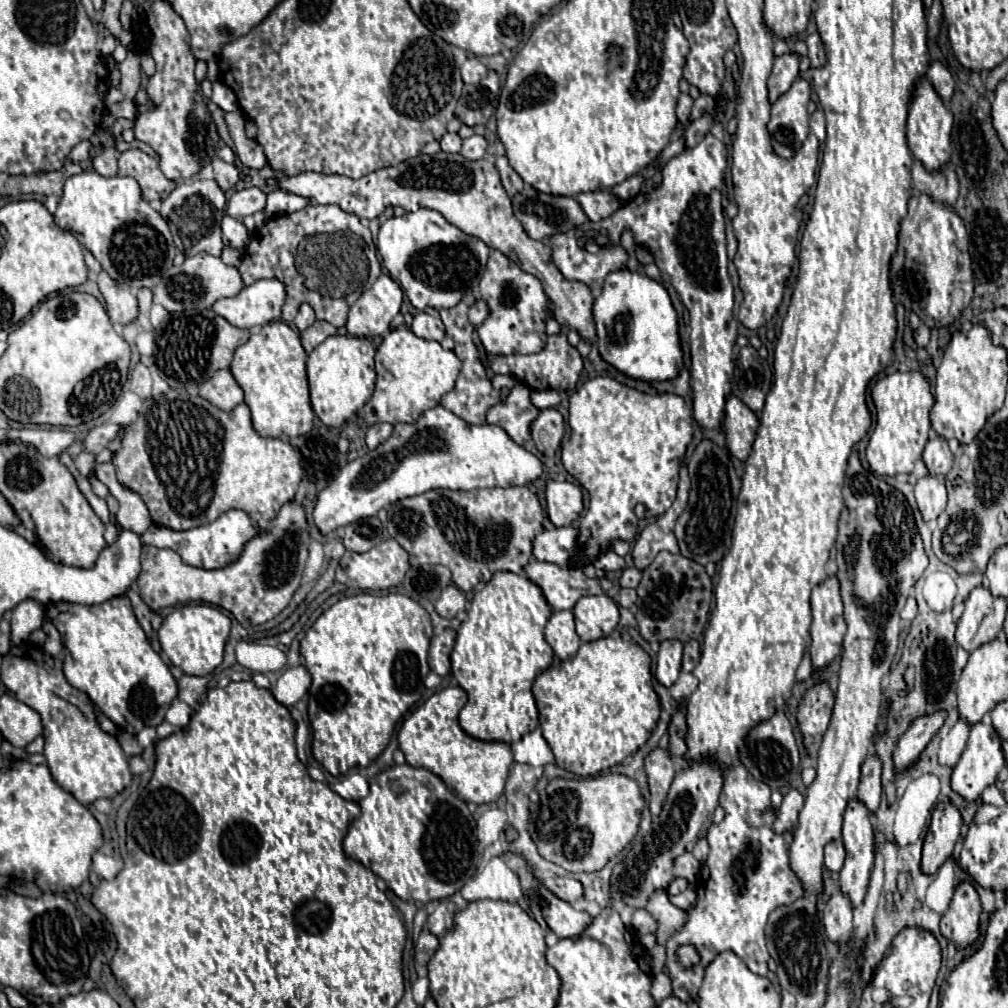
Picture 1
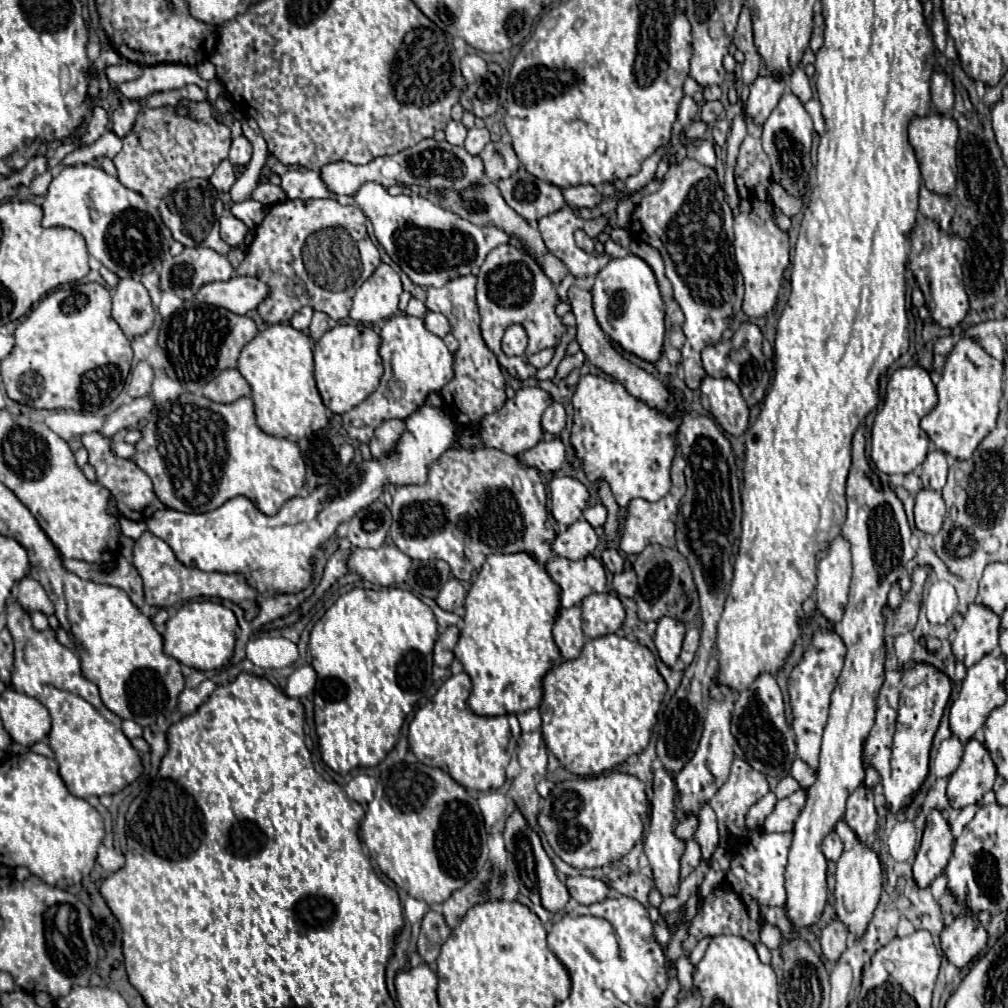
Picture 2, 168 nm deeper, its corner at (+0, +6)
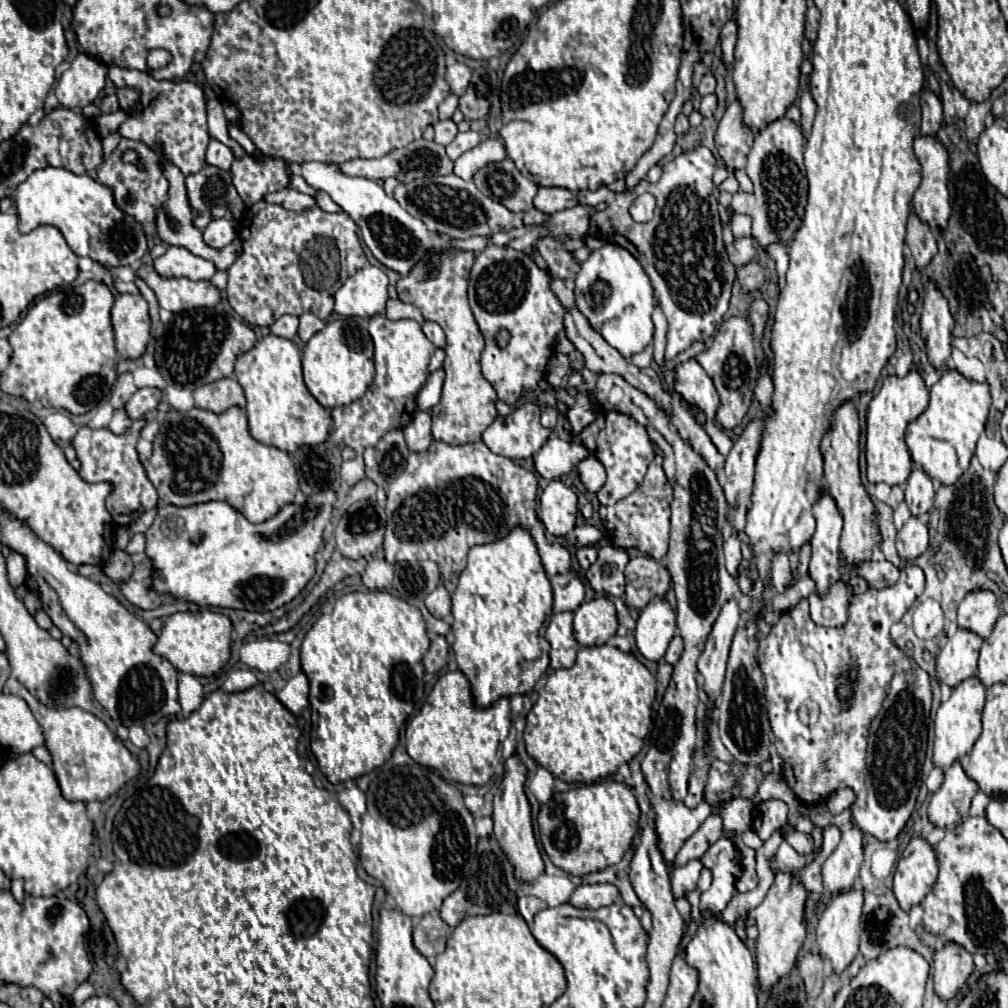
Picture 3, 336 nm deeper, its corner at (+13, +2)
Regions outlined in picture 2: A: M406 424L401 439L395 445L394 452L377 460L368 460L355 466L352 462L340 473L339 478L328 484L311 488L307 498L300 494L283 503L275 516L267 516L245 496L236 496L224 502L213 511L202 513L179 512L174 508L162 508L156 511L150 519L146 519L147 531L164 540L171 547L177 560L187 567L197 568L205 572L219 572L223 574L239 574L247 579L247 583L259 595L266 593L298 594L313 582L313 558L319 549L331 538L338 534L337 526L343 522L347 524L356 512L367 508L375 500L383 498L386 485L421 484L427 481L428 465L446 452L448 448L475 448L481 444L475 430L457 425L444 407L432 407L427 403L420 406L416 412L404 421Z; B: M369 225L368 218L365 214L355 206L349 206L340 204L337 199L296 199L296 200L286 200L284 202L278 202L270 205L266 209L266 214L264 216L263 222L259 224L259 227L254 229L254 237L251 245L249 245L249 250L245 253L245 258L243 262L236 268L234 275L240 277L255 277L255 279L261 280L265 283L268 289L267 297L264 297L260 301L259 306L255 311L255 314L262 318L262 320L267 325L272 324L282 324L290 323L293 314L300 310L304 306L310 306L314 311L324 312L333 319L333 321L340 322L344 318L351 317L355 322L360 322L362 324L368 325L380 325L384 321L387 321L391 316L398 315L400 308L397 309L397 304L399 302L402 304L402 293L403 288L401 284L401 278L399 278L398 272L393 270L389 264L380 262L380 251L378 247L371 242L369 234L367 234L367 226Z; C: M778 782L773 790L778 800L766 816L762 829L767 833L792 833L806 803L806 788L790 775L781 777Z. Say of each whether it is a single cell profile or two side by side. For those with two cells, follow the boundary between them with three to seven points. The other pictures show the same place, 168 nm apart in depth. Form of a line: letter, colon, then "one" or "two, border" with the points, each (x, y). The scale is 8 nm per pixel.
A: one
B: two, border (380, 262), (356, 288), (351, 299), (348, 311), (349, 316)
C: two, border (805, 791), (799, 789), (778, 799)

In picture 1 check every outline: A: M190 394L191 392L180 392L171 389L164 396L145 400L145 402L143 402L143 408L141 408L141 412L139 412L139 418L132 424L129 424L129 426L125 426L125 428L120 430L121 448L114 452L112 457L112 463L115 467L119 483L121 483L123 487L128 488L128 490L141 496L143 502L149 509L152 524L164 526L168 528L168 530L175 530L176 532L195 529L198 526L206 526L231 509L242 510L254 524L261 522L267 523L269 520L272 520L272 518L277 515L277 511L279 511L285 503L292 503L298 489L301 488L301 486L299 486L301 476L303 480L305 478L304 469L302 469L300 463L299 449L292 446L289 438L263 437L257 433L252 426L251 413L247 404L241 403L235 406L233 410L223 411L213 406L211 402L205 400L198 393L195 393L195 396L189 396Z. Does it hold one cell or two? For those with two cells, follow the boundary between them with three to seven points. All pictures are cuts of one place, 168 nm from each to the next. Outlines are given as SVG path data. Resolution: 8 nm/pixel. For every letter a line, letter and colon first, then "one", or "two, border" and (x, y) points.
A: one

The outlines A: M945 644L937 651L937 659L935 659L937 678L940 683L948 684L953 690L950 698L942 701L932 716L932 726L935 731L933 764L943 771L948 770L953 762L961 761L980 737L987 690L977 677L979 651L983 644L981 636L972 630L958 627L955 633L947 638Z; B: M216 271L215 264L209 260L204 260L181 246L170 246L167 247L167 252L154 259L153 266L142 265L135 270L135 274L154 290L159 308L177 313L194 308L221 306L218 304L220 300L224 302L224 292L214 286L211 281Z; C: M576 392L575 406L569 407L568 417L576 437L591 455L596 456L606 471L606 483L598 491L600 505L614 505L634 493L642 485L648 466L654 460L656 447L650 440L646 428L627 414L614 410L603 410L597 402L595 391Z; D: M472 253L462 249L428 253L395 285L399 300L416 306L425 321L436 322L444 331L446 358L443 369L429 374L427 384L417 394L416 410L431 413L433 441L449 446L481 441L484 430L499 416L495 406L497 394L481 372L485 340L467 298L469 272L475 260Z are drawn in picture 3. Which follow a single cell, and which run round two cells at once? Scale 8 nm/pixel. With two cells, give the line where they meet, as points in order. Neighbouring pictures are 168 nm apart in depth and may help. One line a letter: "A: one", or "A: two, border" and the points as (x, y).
A: two, border (976, 675), (966, 677), (953, 689)
B: two, border (153, 266), (153, 269), (163, 277), (188, 277), (193, 280), (210, 281)
C: two, border (586, 392), (586, 399), (594, 411), (594, 417), (578, 433), (577, 437)
D: two, border (443, 369), (444, 376), (440, 398), (430, 411)

